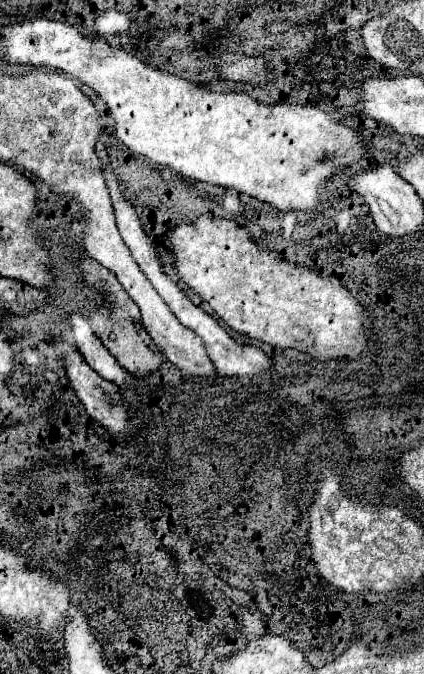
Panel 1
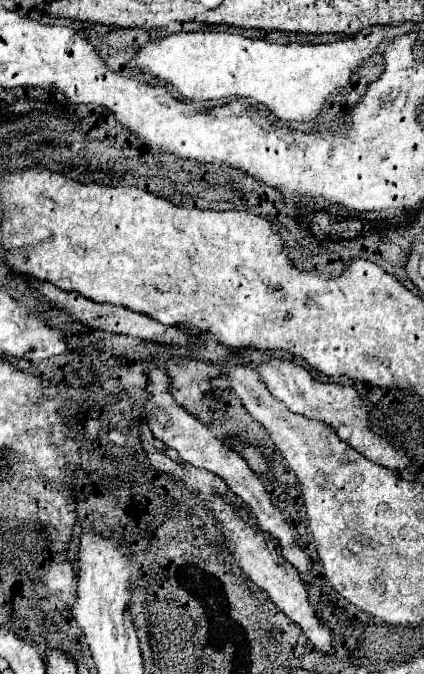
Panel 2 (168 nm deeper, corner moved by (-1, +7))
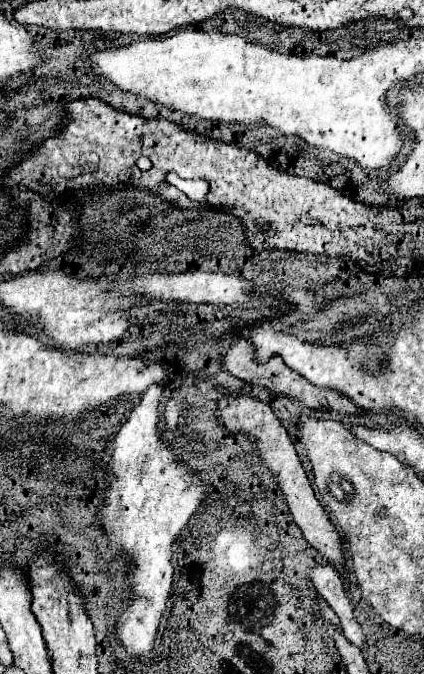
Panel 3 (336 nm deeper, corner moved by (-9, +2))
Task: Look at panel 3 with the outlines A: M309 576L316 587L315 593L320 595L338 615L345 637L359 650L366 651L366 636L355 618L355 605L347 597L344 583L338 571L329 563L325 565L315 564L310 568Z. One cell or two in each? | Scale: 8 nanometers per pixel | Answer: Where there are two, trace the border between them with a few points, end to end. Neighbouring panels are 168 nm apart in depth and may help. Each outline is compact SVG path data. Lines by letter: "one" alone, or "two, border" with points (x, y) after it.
A: one

